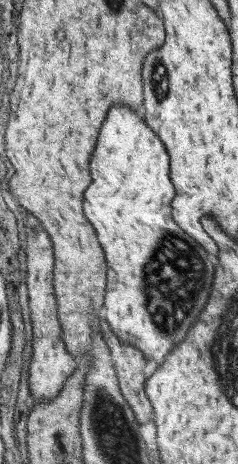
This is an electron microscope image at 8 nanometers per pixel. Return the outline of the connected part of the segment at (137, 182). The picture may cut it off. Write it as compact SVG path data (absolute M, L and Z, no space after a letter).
M112 106L102 122L102 128L100 128L100 134L98 134L98 142L96 142L96 148L92 152L92 158L90 158L90 176L92 176L92 182L90 186L83 192L82 210L87 221L94 229L95 237L100 243L100 248L103 250L103 255L106 263L105 272L105 289L103 294L104 305L104 320L108 323L112 334L120 342L124 342L137 348L144 356L145 361L152 361L156 364L164 363L164 357L173 349L174 344L178 344L180 340L184 340L186 332L190 330L190 326L196 322L196 310L202 310L202 306L206 304L206 298L208 298L208 292L210 292L210 284L212 284L212 274L214 274L214 262L215 258L210 258L210 254L204 250L192 240L188 238L170 218L170 200L174 196L174 187L169 179L169 158L165 151L164 145L161 140L146 126L143 121L141 111L130 110L127 106Z

